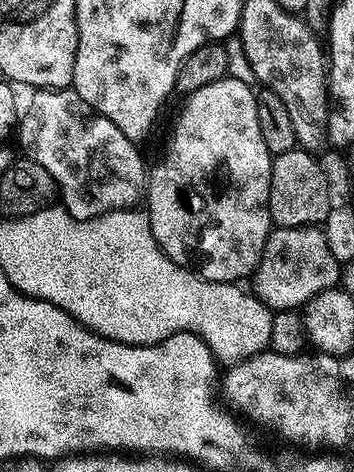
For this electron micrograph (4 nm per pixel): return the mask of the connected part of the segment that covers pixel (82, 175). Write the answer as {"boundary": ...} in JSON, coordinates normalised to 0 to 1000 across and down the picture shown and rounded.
{"boundary":[[[206,186],[105,189],[51,258],[56,301],[93,339],[158,386],[178,441],[215,468],[249,468],[305,449],[353,447],[381,439],[398,417],[373,407],[410,409],[418,356],[407,352],[381,299],[356,292],[345,275],[297,246],[277,244]]]}

